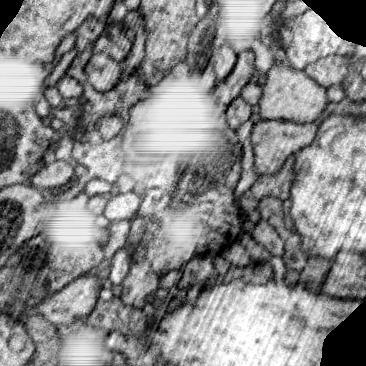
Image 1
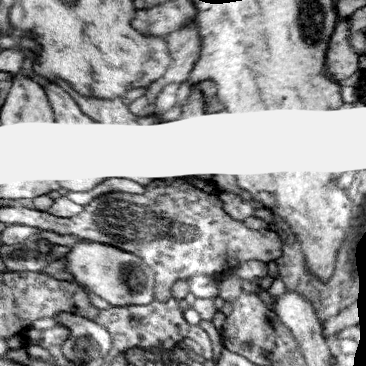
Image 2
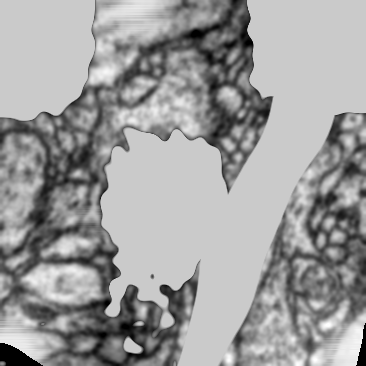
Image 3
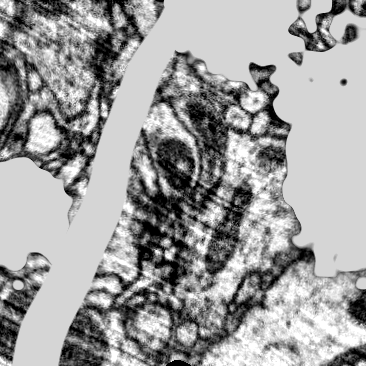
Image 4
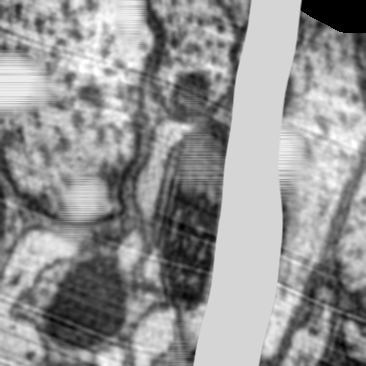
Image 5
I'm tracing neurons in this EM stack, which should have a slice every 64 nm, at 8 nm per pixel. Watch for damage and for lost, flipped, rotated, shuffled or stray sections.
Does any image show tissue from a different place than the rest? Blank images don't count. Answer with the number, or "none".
5

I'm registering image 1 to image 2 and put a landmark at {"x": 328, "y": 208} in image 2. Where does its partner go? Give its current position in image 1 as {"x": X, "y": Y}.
{"x": 154, "y": 363}

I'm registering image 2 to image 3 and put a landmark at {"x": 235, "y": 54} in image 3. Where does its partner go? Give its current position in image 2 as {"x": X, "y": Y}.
{"x": 276, "y": 293}

